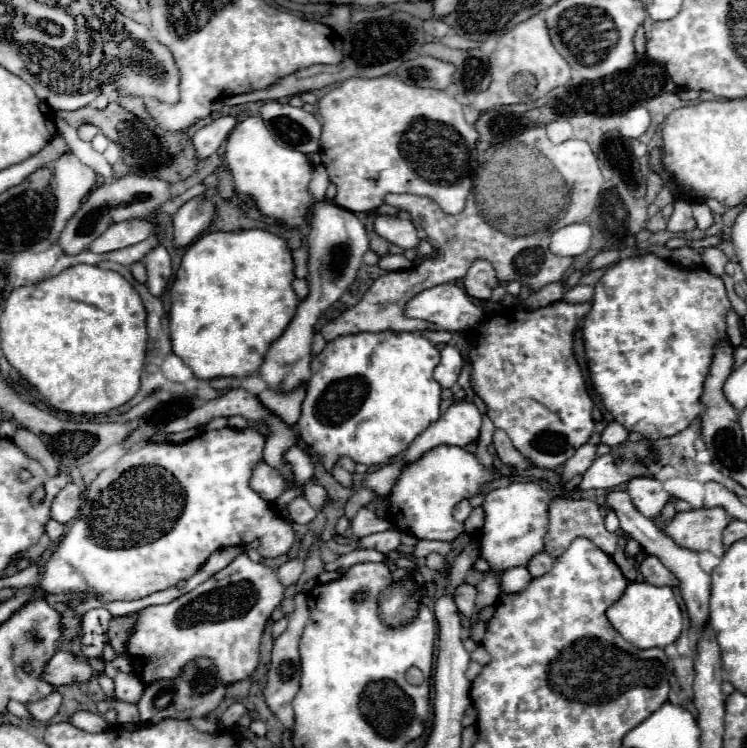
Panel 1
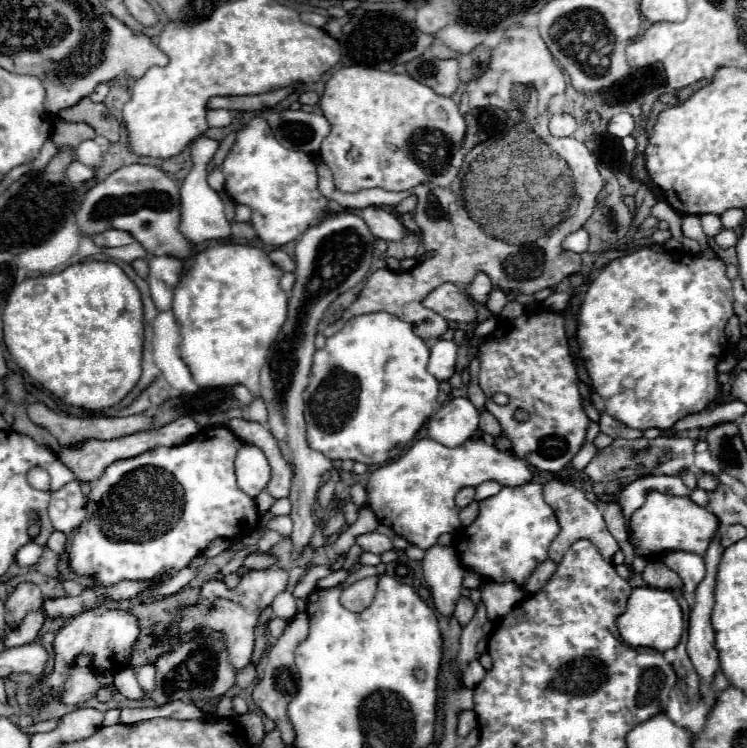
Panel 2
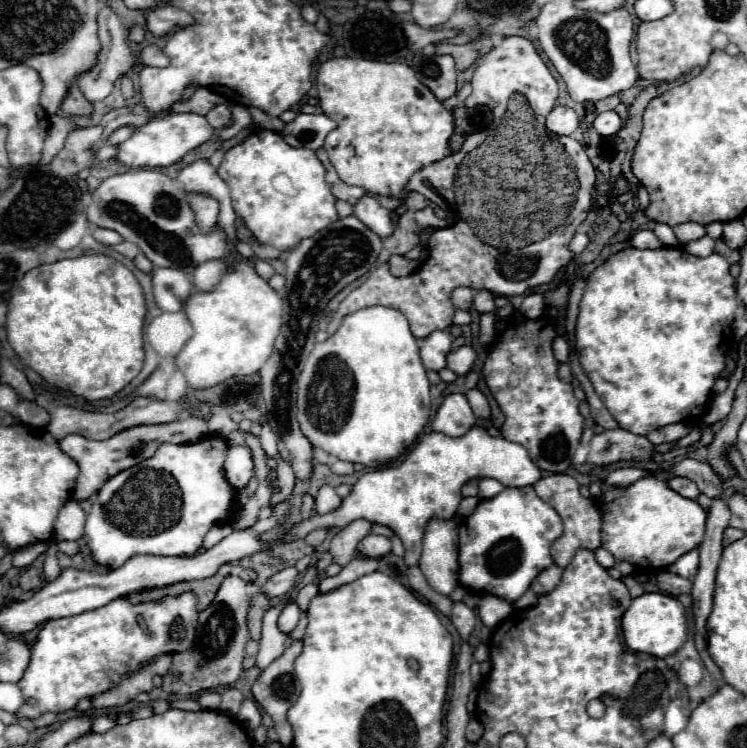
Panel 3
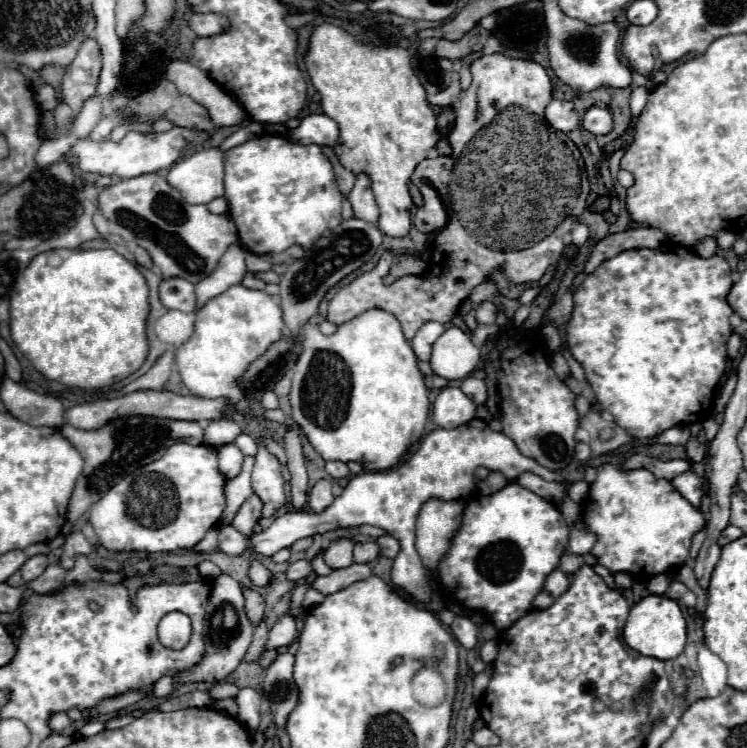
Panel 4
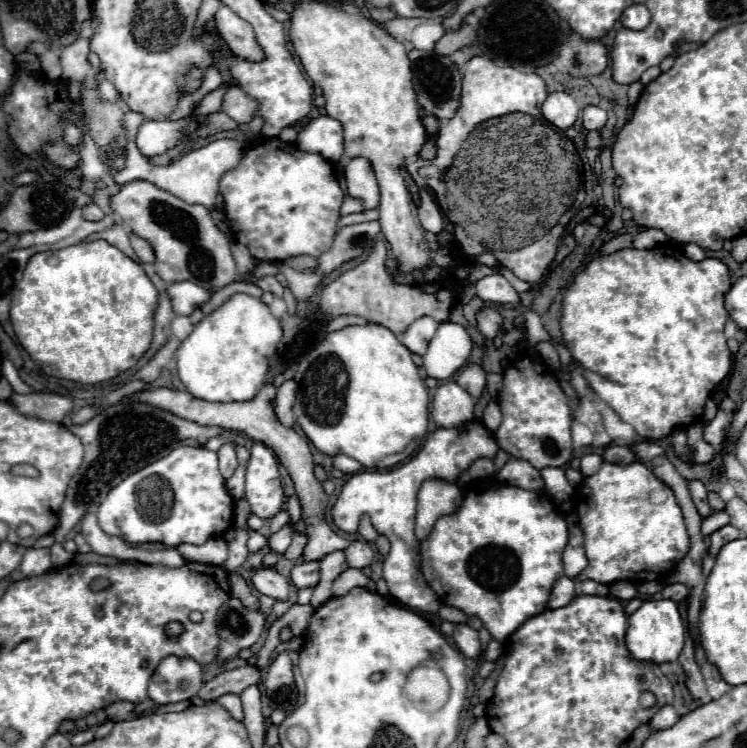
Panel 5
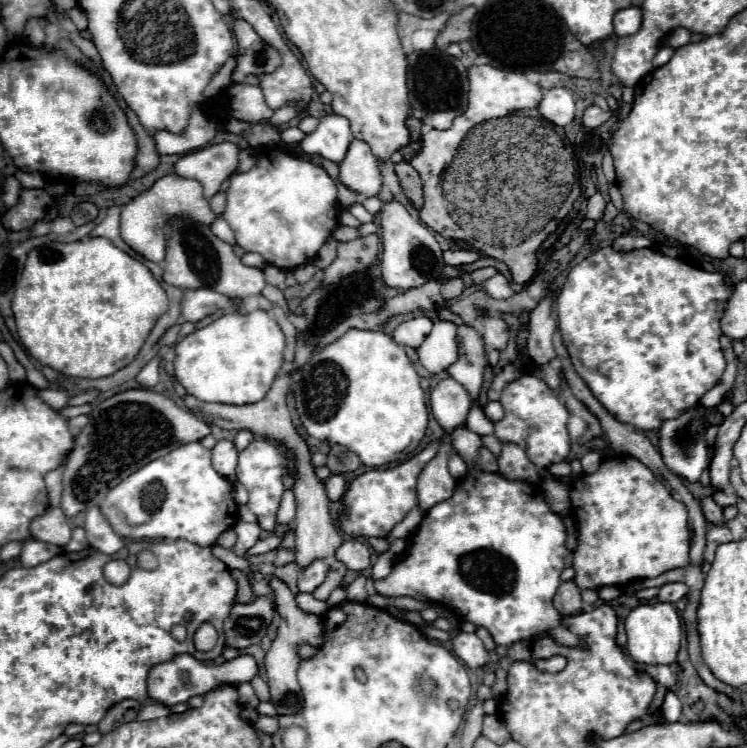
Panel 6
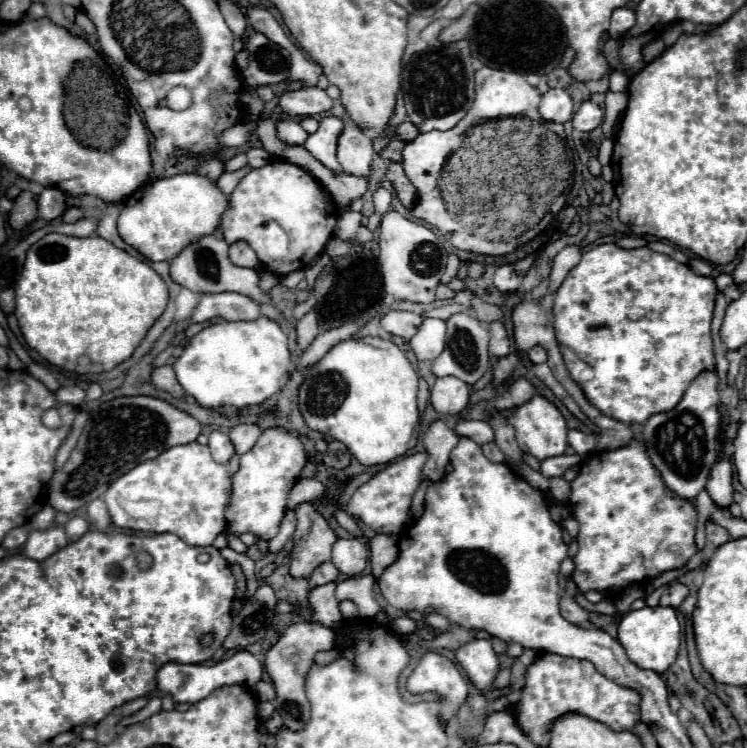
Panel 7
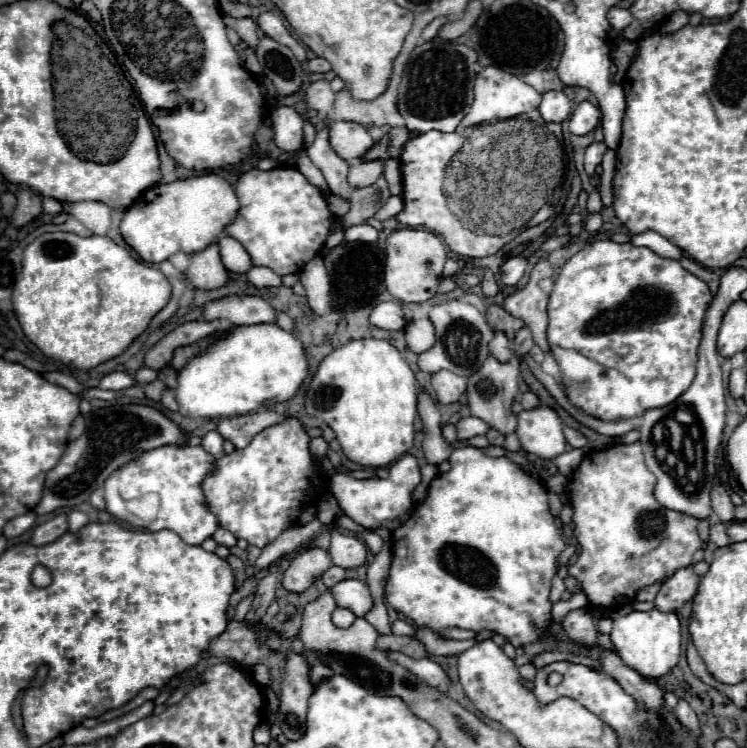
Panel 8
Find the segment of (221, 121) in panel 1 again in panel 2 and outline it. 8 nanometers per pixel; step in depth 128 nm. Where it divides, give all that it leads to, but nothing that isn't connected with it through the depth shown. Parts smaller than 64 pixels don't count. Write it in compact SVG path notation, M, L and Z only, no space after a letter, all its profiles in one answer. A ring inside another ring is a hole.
M200 136L190 144L190 152L192 152L192 170L186 176L182 188L180 188L180 230L182 236L194 244L206 242L206 240L226 240L230 238L230 222L224 216L224 206L222 206L222 198L218 192L214 192L208 184L208 162L212 160L214 152L218 148L218 142L214 138L208 136Z

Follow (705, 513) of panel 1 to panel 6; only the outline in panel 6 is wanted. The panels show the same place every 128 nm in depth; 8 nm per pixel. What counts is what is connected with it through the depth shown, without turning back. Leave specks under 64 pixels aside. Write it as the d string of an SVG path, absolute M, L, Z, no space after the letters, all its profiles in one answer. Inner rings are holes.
M614 456L602 462L594 474L578 476L570 490L572 508L578 520L578 546L574 550L574 582L580 588L628 586L630 582L656 578L672 568L688 564L690 534L686 506L672 498L672 494L658 482L648 466L632 456Z

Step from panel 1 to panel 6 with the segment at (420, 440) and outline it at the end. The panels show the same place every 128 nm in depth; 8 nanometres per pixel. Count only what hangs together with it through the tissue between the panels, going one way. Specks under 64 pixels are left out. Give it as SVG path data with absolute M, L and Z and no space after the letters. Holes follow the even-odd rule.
M444 378L430 392L430 406L436 422L448 434L452 434L456 428L462 428L466 424L472 398L462 384L454 382L454 378Z

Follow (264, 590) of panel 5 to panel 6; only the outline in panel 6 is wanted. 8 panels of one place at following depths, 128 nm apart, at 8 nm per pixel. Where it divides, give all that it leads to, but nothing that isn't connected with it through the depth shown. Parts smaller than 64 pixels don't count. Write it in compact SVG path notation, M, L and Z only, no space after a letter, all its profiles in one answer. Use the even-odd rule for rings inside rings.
M270 578L270 588L274 594L274 606L276 612L282 616L282 622L278 626L278 636L272 642L268 654L266 654L266 676L268 676L268 686L270 686L270 694L272 694L272 704L276 706L278 714L296 714L302 708L302 690L300 684L296 680L296 670L298 670L298 654L296 654L296 646L302 642L320 646L322 644L322 618L316 614L306 614L296 606L294 594L290 592L290 588L280 580L280 578Z

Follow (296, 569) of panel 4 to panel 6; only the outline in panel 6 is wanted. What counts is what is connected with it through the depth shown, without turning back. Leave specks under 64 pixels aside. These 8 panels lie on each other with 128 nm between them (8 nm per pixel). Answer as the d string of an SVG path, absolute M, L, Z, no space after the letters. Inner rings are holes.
M318 560L306 566L298 578L298 590L300 592L314 592L328 574L328 560Z

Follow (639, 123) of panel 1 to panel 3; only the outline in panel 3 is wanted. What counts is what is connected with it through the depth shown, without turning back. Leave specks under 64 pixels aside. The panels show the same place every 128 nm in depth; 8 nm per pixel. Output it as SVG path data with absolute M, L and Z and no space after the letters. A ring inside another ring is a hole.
M602 112L596 116L594 120L594 128L602 134L602 136L616 136L622 128L622 118L616 112Z

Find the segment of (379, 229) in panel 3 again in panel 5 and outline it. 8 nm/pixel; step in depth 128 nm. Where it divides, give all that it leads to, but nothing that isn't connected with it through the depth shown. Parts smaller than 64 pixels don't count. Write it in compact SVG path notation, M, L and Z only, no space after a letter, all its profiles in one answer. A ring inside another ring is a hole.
M364 158L348 160L344 176L346 176L348 196L360 200L364 204L364 210L374 210L378 206L380 194L370 162Z

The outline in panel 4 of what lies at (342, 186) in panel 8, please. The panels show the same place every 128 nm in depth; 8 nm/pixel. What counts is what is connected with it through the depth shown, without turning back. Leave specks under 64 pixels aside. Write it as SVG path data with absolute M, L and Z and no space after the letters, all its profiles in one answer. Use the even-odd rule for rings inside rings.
M308 114L300 120L300 124L288 132L292 142L302 144L318 144L332 146L338 140L338 124L326 114Z

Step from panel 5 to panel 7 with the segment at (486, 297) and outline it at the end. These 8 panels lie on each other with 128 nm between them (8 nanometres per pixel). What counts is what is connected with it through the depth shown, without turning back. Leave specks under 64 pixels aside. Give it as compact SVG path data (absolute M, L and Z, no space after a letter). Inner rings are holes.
M500 266L494 272L494 286L502 292L502 294L510 294L514 290L518 290L520 286L520 276L512 270L512 266Z

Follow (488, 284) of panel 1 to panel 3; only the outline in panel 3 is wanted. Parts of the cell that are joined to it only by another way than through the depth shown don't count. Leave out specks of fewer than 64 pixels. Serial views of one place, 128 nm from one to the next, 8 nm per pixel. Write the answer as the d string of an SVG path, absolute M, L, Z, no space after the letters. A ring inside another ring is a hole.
M478 290L474 294L474 308L484 314L484 312L492 312L496 306L494 306L494 294L488 292L488 290Z

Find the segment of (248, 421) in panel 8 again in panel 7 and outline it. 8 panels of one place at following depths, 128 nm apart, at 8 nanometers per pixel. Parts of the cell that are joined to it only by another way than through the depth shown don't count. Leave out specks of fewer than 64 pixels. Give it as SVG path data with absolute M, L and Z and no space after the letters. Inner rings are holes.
M238 424L230 430L230 440L238 454L248 452L256 444L258 436L260 436L260 430L254 424Z

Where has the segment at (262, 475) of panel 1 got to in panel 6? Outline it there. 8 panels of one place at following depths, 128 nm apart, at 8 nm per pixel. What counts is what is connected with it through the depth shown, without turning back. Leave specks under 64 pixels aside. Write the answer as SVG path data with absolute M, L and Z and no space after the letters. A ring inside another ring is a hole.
M218 440L218 444L212 450L212 464L218 474L222 474L228 482L236 482L236 460L238 460L238 450L232 440Z

